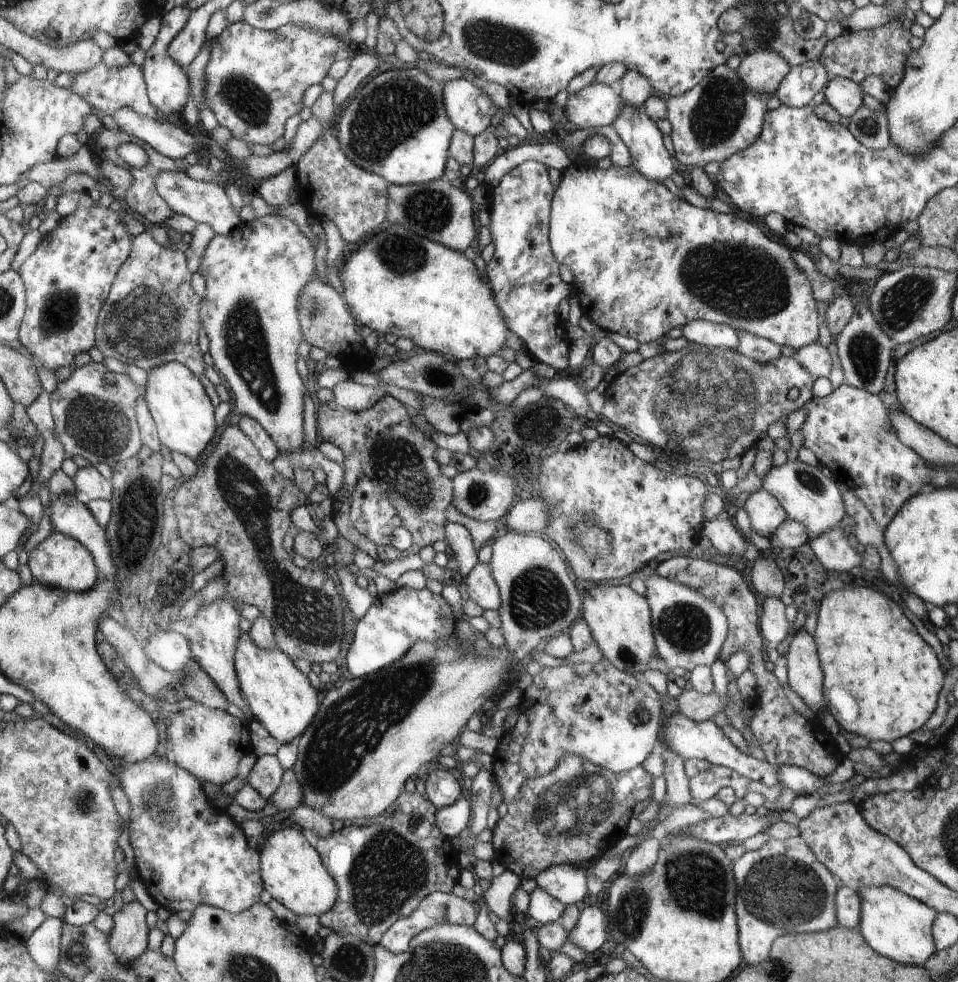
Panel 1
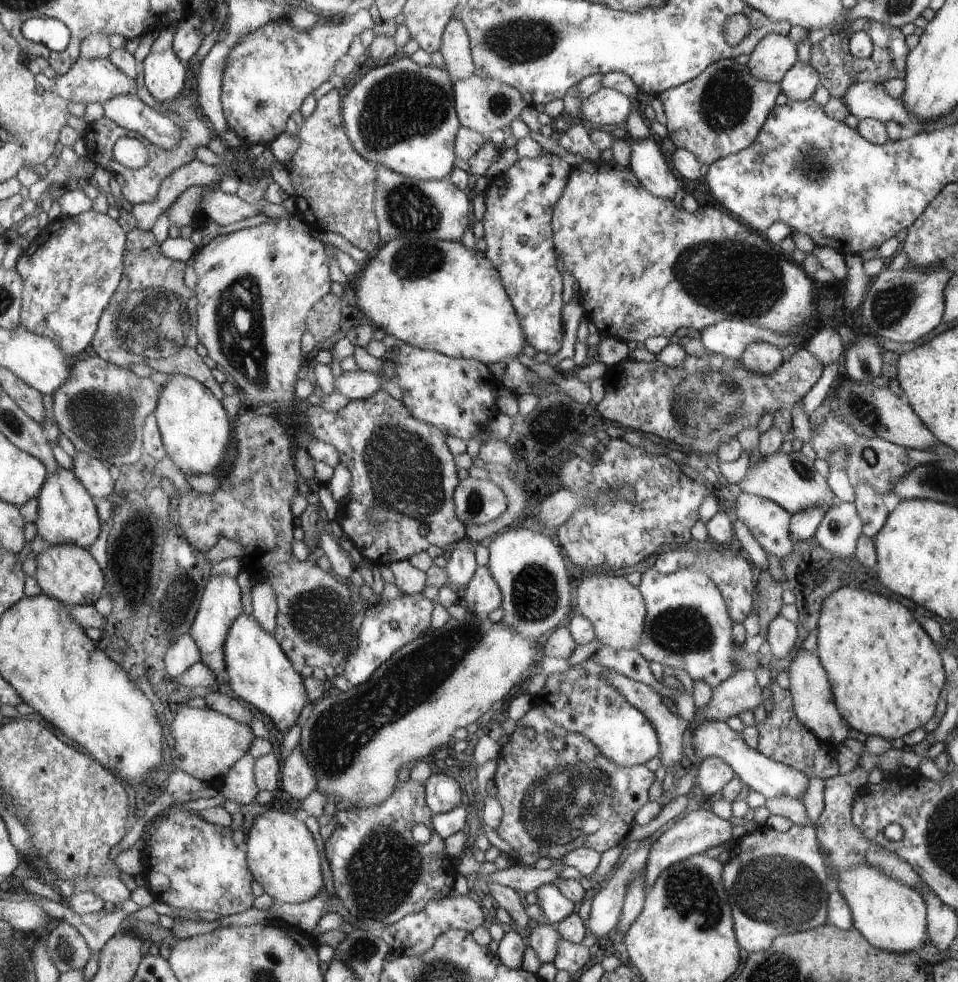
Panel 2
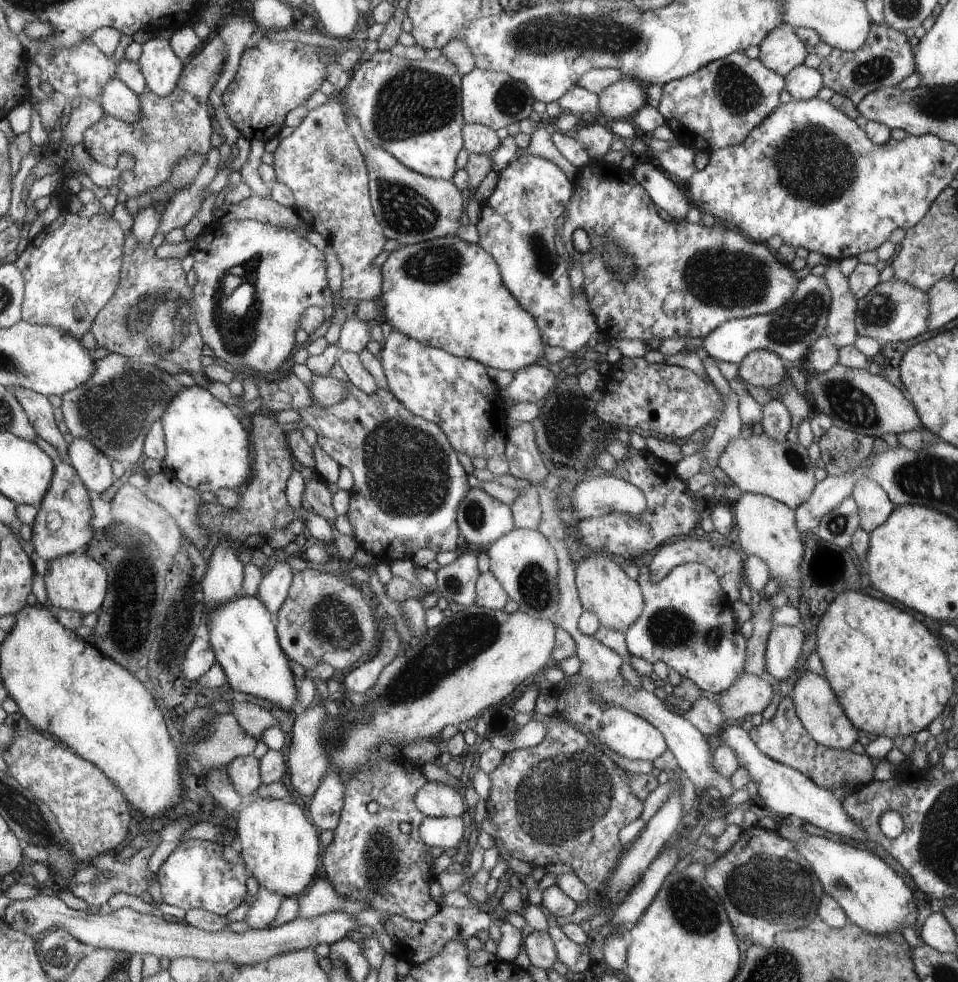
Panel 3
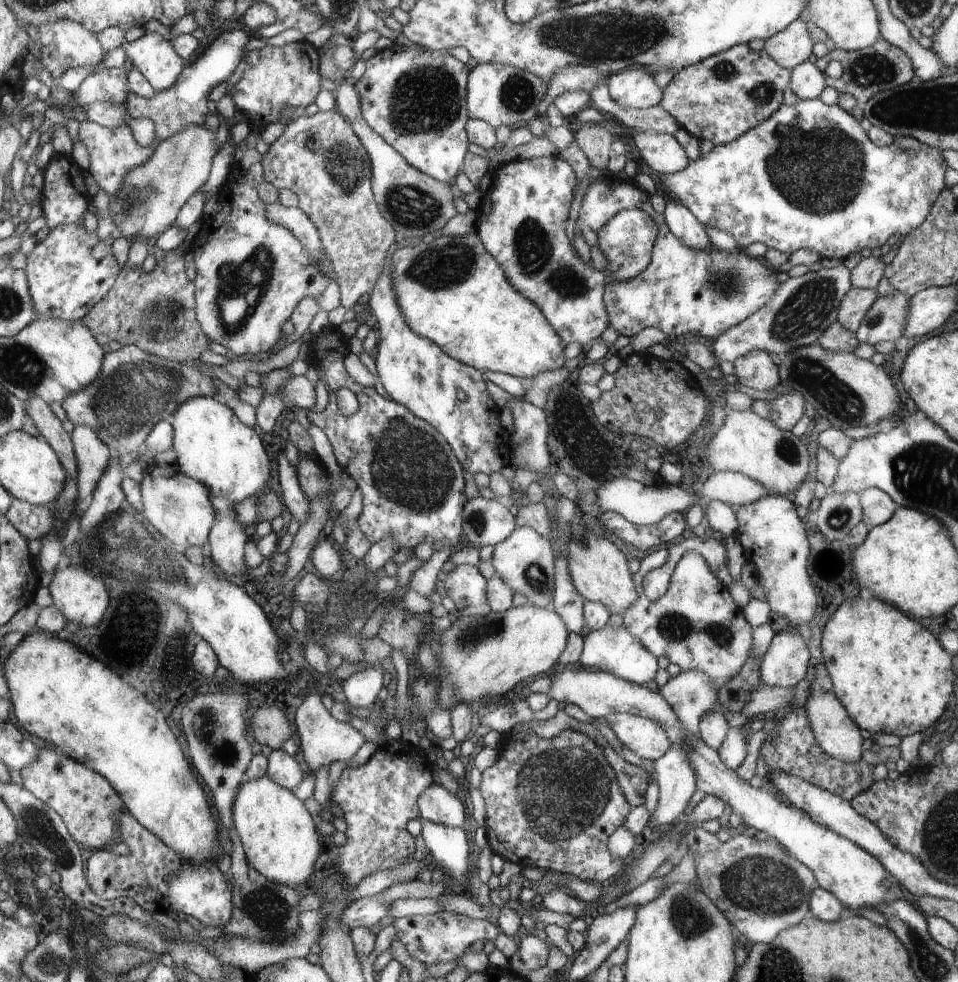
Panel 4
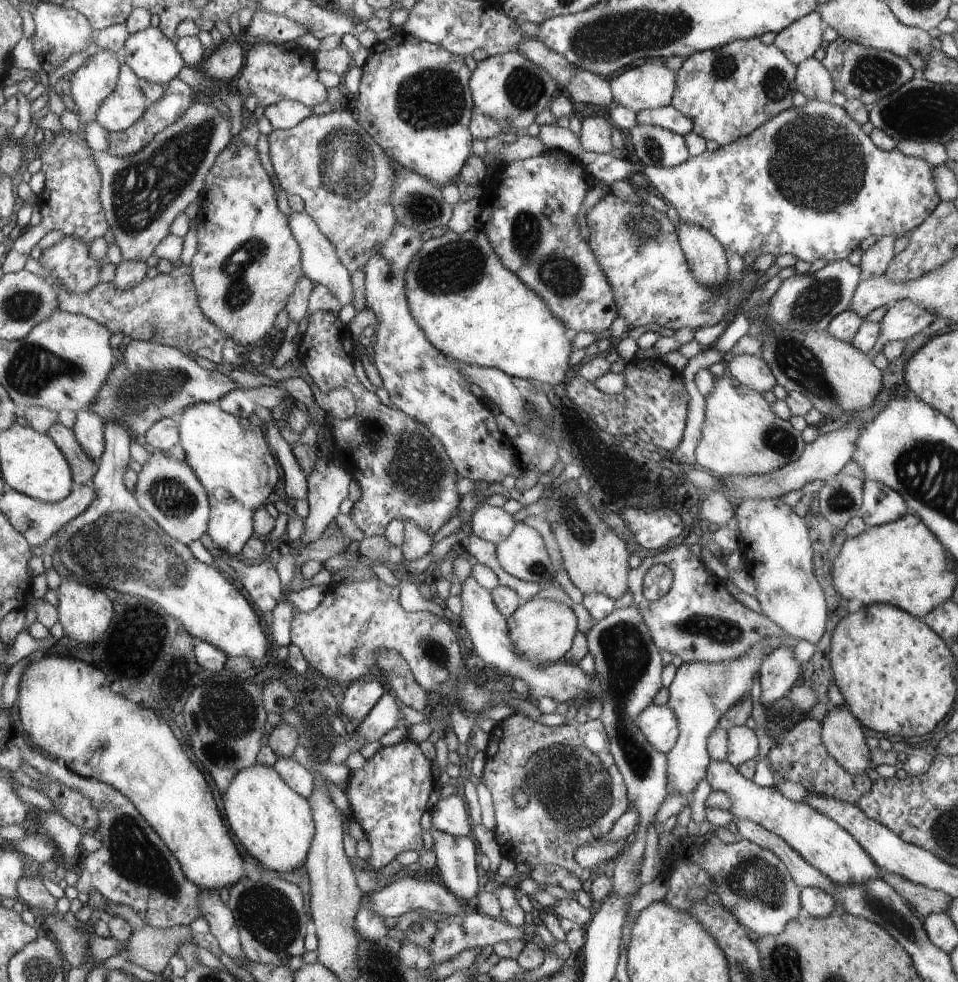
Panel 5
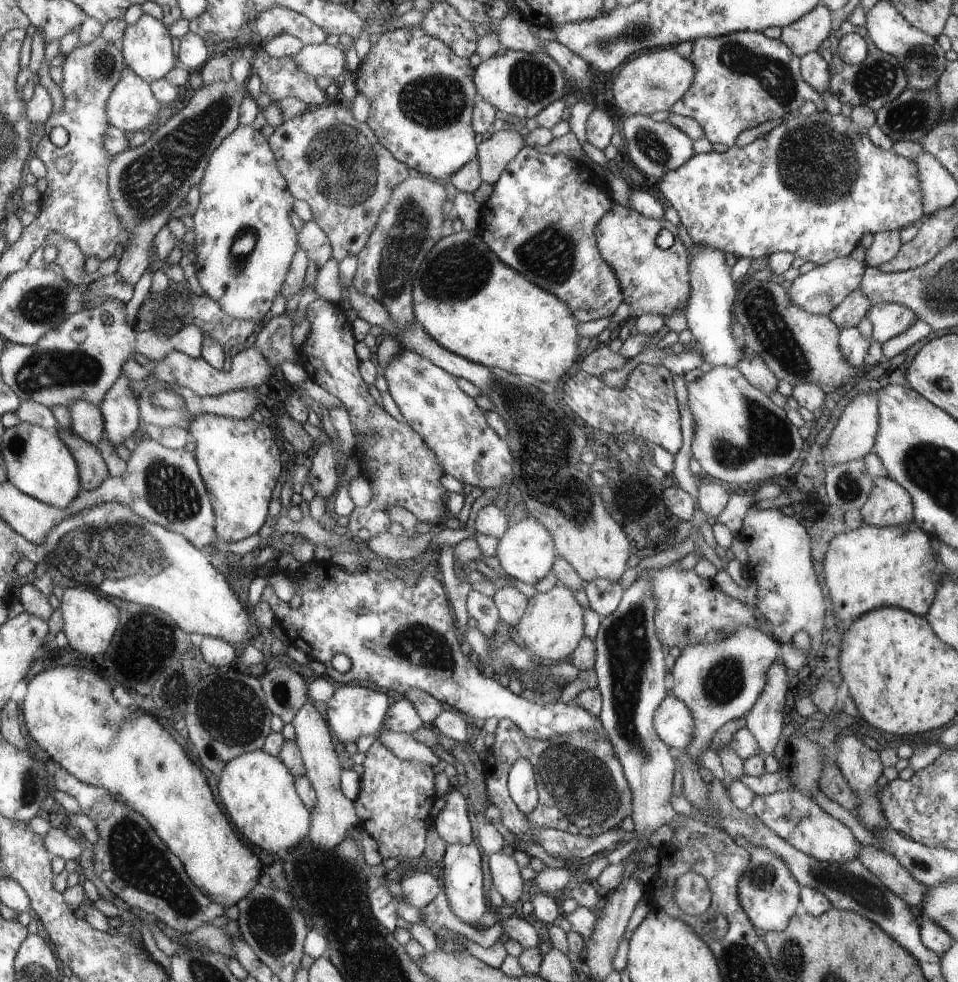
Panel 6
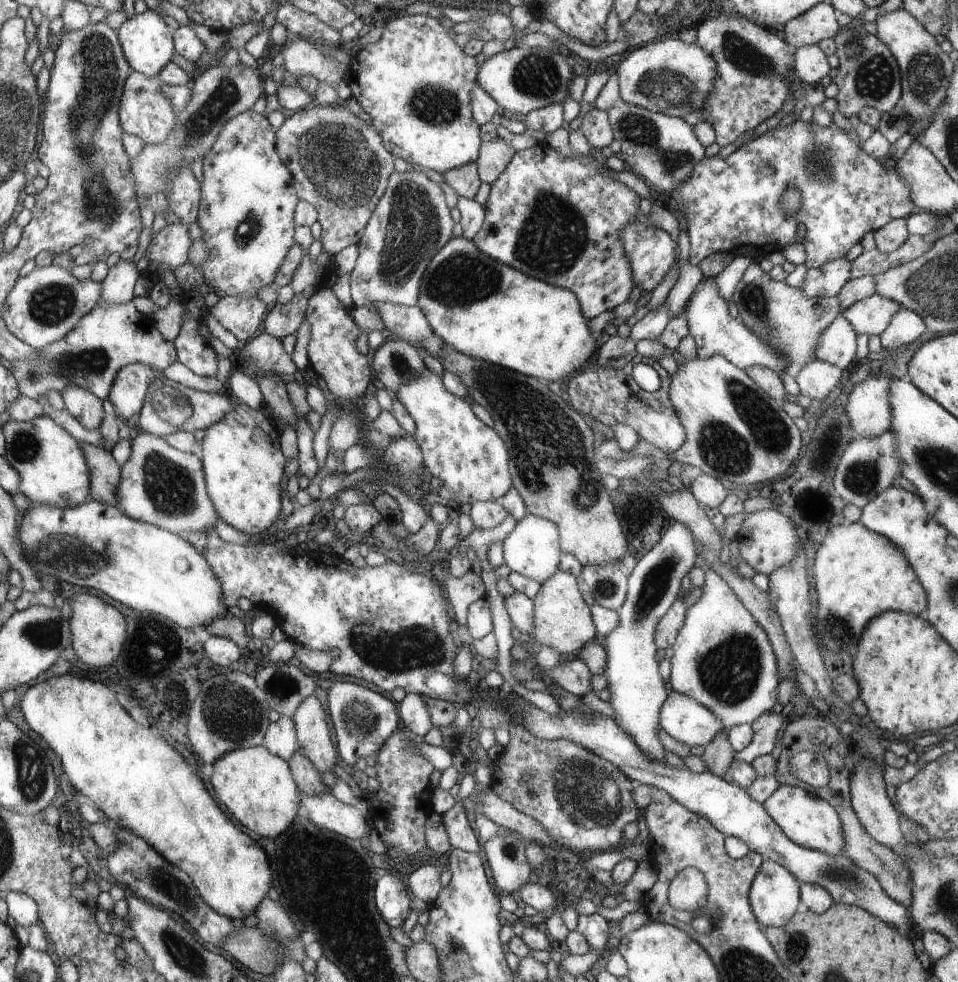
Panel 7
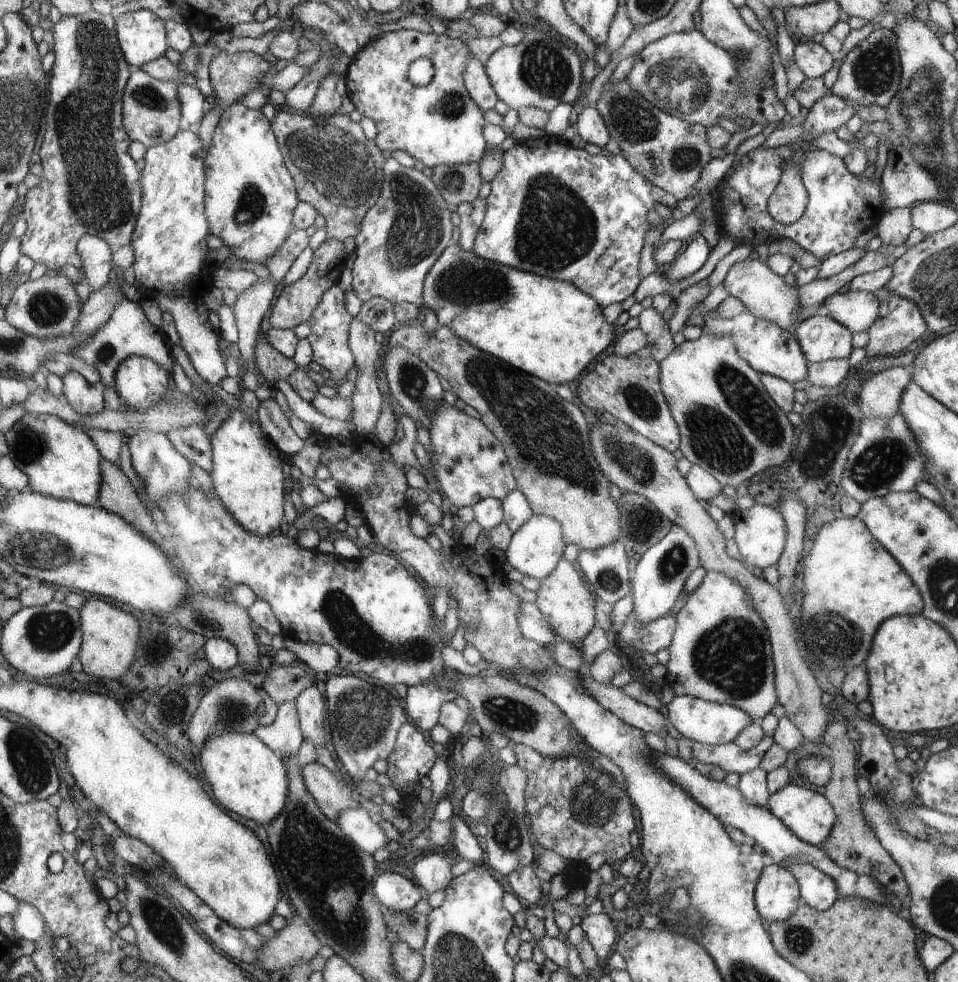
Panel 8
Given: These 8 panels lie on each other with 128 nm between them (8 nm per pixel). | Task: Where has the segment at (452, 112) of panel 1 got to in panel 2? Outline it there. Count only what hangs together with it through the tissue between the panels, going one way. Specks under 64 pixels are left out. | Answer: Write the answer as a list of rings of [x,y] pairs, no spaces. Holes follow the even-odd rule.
[[[476,74],[466,80],[454,81],[453,92],[455,110],[462,126],[477,132],[479,135],[484,135],[486,139],[494,130],[500,130],[500,128],[512,123],[514,119],[520,118],[522,108],[527,103],[518,89],[502,84],[500,81],[479,77]]]

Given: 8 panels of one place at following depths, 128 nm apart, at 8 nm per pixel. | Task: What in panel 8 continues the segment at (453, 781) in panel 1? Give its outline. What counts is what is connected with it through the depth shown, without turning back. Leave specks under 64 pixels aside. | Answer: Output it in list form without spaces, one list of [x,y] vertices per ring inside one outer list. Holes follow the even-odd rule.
[[[453,815],[449,822],[452,826],[454,849],[460,860],[466,860],[476,865],[482,864],[484,850],[466,822],[458,815]]]

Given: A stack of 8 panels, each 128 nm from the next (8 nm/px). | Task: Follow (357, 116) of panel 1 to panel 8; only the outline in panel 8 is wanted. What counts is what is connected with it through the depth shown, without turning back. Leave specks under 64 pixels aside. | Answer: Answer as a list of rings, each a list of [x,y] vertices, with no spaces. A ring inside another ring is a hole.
[[[402,29],[384,33],[380,38],[371,37],[370,42],[354,55],[344,82],[348,97],[356,110],[362,117],[368,117],[376,123],[378,134],[374,140],[378,148],[391,153],[402,150],[416,158],[418,165],[430,169],[438,167],[438,164],[479,164],[485,158],[486,140],[482,136],[484,116],[476,102],[468,95],[464,82],[469,53],[469,48],[463,41],[446,36],[444,31],[426,34],[424,31]],[[418,58],[428,58],[434,66],[435,74],[426,86],[414,86],[408,80],[408,66]]]

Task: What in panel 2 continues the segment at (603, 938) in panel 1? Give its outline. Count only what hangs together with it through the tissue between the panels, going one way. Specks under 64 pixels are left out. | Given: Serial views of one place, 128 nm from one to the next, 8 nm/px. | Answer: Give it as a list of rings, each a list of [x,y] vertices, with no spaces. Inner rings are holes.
[[[642,846],[629,854],[623,864],[597,888],[592,908],[585,921],[587,933],[598,940],[604,938],[619,922],[628,885],[645,870],[652,846]]]

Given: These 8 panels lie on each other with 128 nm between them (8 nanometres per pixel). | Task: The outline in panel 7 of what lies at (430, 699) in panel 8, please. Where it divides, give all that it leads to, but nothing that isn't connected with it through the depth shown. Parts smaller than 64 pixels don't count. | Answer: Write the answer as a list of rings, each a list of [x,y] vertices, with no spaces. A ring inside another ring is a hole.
[[[408,694],[400,702],[398,708],[401,709],[400,716],[403,727],[410,728],[410,731],[414,732],[414,735],[417,735],[420,739],[433,728],[424,696]]]

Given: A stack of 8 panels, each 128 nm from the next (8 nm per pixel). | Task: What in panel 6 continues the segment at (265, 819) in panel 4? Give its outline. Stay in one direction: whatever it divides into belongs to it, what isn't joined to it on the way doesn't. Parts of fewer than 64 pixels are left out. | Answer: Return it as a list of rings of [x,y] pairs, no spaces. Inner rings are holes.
[[[254,750],[230,760],[218,779],[218,796],[241,835],[268,854],[292,850],[307,839],[310,810],[297,793],[296,778],[280,757]]]

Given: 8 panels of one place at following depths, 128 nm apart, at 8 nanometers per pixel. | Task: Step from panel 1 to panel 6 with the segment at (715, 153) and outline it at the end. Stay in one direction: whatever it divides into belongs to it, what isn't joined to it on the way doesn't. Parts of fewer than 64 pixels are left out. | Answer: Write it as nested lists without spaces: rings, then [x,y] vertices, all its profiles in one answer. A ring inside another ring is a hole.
[[[742,31],[721,37],[702,37],[693,42],[689,60],[696,62],[696,80],[688,92],[672,106],[672,112],[699,122],[704,136],[714,146],[736,146],[736,138],[744,130],[798,111],[806,100],[820,100],[816,90],[801,75],[801,57],[794,54],[780,39],[767,38],[763,33]]]

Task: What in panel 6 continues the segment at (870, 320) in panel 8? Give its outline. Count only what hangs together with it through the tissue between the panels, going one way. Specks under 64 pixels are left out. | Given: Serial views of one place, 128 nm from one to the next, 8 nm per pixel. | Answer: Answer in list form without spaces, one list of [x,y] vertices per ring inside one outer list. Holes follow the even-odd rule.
[[[898,303],[873,304],[865,317],[871,320],[874,331],[871,338],[880,344],[893,339],[903,333],[917,318],[913,309],[906,308]]]

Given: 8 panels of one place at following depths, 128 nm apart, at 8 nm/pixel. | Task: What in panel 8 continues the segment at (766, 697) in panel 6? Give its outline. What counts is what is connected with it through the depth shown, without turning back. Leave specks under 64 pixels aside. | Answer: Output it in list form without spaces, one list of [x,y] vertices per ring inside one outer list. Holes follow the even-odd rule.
[[[765,734],[764,740],[751,750],[744,751],[734,742],[722,745],[706,745],[692,741],[692,756],[695,763],[710,764],[726,774],[746,774],[750,770],[758,768],[764,759],[768,748],[774,744],[773,736]]]

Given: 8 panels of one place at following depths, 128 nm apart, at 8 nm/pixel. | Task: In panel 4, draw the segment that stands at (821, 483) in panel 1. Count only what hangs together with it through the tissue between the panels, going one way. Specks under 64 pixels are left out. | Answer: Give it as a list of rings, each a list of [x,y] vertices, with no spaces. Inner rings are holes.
[[[728,406],[726,414],[723,426],[705,446],[705,454],[698,462],[705,467],[712,466],[716,472],[743,474],[765,485],[773,495],[789,498],[793,502],[794,492],[810,472],[810,449],[790,431],[779,429],[770,418],[758,418],[750,406],[746,406],[744,412]]]

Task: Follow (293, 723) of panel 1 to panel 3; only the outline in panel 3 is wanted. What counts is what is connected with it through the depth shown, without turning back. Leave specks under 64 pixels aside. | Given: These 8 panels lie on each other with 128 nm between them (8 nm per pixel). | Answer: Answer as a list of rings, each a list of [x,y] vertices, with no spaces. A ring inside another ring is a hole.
[[[236,596],[234,600],[226,600],[224,604],[210,604],[204,602],[202,616],[206,616],[206,627],[210,635],[210,645],[216,654],[217,664],[223,669],[226,685],[230,685],[232,690],[252,694],[256,698],[268,700],[282,710],[290,712],[294,702],[296,702],[296,682],[288,664],[288,658],[284,656],[280,648],[280,638],[276,638],[276,624],[272,622],[272,613],[258,600],[258,598],[240,598]]]

